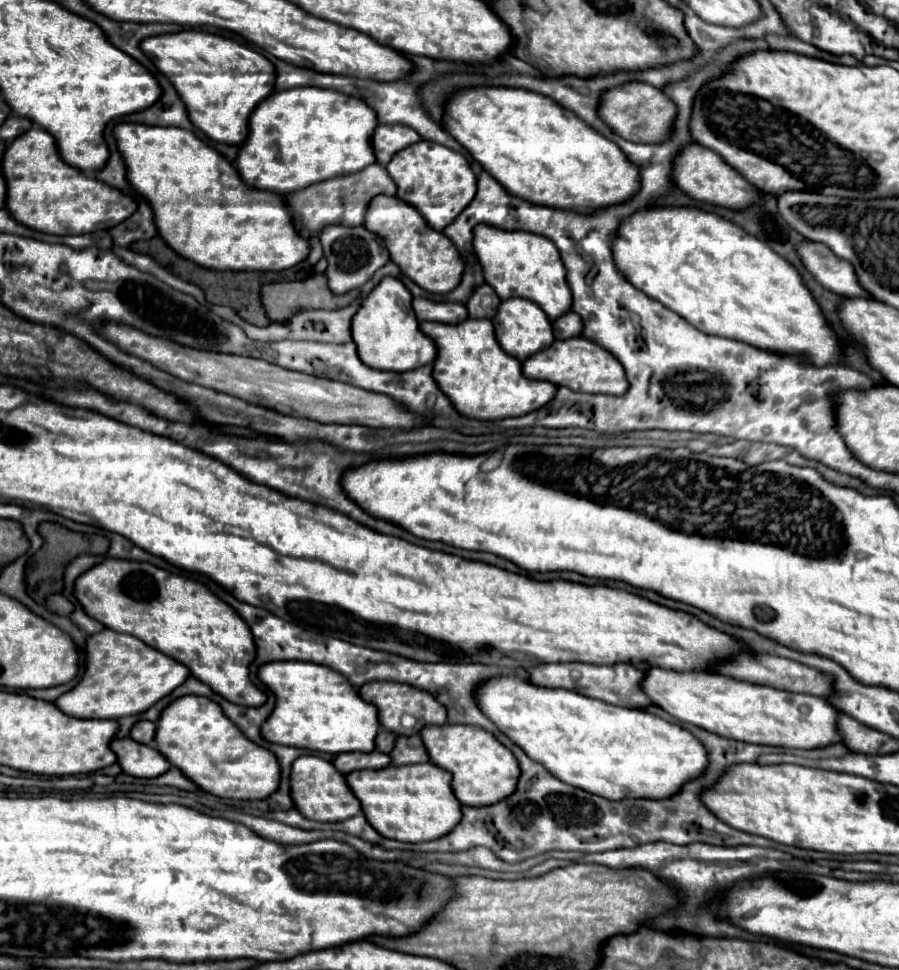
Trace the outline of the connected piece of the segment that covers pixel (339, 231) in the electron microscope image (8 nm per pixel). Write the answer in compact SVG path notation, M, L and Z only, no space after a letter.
M328 226L322 232L322 248L324 248L324 258L328 260L328 286L334 294L346 294L352 288L364 286L372 274L382 268L388 260L390 254L386 246L380 242L380 238L362 226L358 228L348 228L348 226Z

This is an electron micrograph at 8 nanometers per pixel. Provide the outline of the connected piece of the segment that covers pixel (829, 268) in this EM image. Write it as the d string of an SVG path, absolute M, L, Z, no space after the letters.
M804 240L798 244L798 256L800 256L802 264L806 266L806 270L826 290L830 290L838 296L848 296L848 298L852 298L852 296L870 298L870 294L866 294L862 290L862 286L858 284L850 262L836 258L836 254L832 254L832 250L826 244Z

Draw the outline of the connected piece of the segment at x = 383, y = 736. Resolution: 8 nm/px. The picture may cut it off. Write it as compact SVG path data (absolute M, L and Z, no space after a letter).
M380 730L378 736L376 736L376 740L374 740L376 742L376 750L388 754L392 750L392 746L394 746L394 740L396 740L394 734L390 734L388 730Z

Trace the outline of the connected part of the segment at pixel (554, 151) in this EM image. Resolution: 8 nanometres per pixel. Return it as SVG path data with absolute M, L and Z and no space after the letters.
M476 86L454 92L444 108L444 130L456 138L510 194L534 204L576 210L582 214L596 208L618 204L638 190L638 168L608 138L586 126L574 112L556 104L552 98L506 86Z

